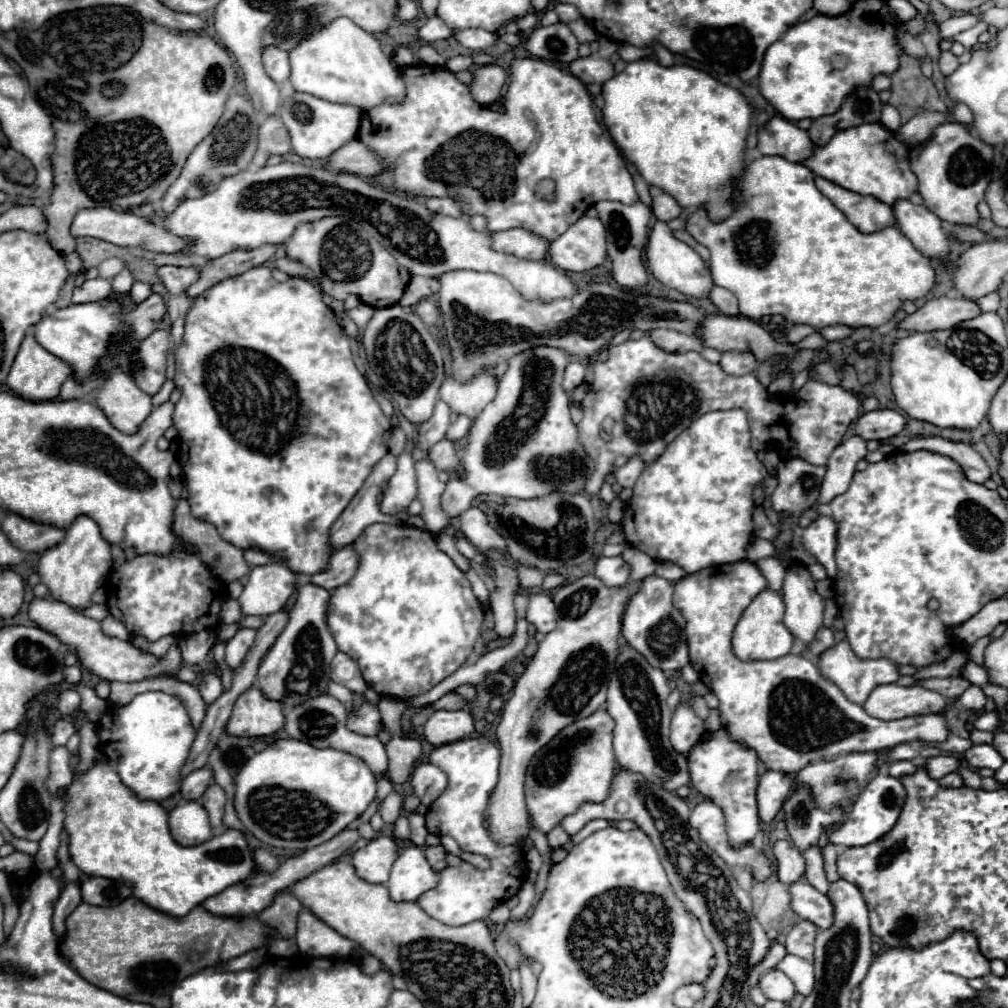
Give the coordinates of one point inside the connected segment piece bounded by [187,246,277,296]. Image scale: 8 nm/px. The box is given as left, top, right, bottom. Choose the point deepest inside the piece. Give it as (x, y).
(235, 263)

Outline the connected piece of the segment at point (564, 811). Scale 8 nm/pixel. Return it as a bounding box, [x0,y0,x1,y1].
[525,708,617,832]

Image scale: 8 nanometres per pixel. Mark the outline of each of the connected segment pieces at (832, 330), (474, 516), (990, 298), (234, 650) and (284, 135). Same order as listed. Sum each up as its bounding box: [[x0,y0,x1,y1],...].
[[819,326,855,340],[459,508,505,554],[973,292,999,312],[225,628,255,670],[253,116,291,166]]

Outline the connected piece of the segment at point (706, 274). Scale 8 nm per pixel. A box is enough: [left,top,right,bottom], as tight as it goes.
[647,222,713,298]

